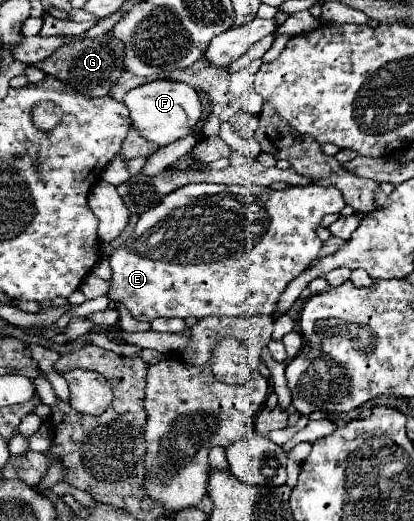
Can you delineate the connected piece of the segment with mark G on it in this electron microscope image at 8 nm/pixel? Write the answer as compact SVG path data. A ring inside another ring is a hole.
M100 35L94 39L70 37L70 43L64 43L60 49L54 51L52 57L34 63L34 67L42 69L50 77L60 79L62 83L70 85L74 91L84 93L90 99L96 99L96 97L108 95L114 83L126 71L124 69L124 45L114 35Z

